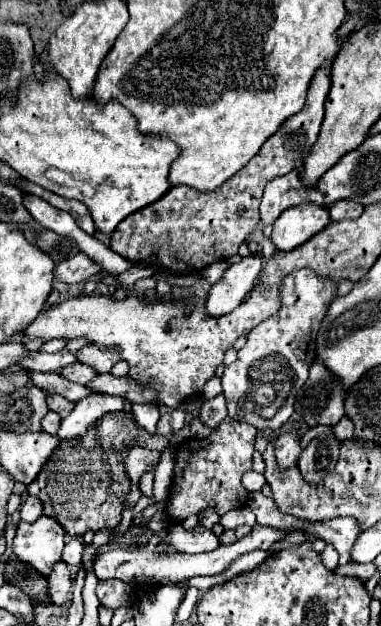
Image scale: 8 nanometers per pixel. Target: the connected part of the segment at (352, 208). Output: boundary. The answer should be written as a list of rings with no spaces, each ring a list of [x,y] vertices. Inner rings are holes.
[[[339,201],[339,203],[333,203],[329,213],[331,213],[331,219],[333,221],[341,221],[341,219],[347,219],[347,217],[359,217],[359,213],[363,211],[363,205],[361,203],[355,203],[355,201]]]

